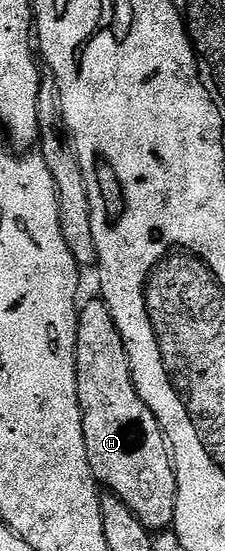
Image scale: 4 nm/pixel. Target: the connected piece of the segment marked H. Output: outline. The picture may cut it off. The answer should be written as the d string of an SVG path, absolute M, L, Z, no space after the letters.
M95 296L92 302L84 301L79 311L79 327L77 328L77 344L75 345L75 367L77 368L77 392L83 413L83 431L85 432L85 448L89 452L89 464L96 483L102 484L110 493L116 494L145 524L145 528L158 532L172 525L177 508L177 480L171 451L167 437L157 424L151 409L141 400L137 388L133 384L129 356L123 347L121 332L113 320L113 312L109 312L107 303L102 297Z

